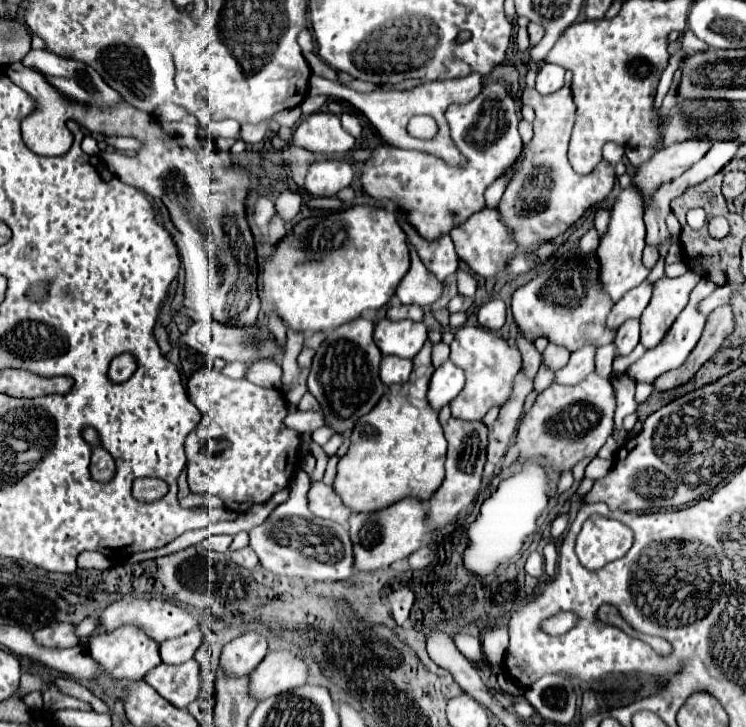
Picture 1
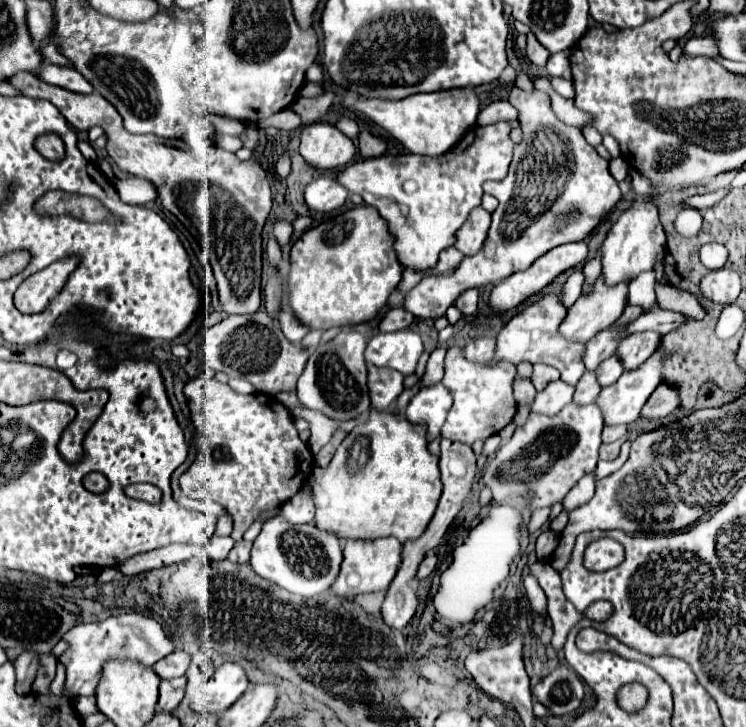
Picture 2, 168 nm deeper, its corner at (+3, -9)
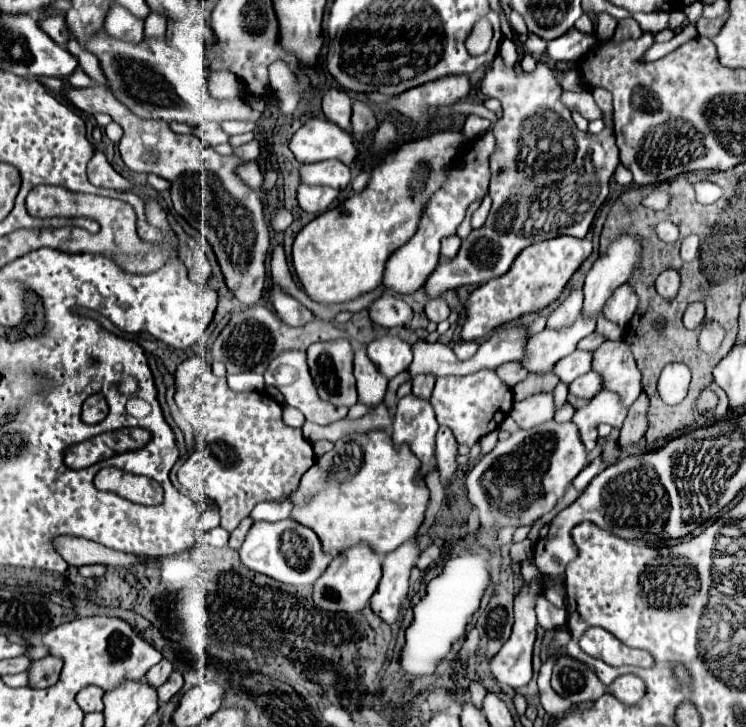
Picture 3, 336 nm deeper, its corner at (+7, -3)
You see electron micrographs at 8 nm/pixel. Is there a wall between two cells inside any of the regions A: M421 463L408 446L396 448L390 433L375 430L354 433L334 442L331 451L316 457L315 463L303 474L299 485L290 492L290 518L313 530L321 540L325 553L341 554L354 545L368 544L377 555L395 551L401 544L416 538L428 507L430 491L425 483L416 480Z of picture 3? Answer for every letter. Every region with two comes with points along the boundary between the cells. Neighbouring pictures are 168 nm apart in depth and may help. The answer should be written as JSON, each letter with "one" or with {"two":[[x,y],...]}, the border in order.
{"A":"one"}

